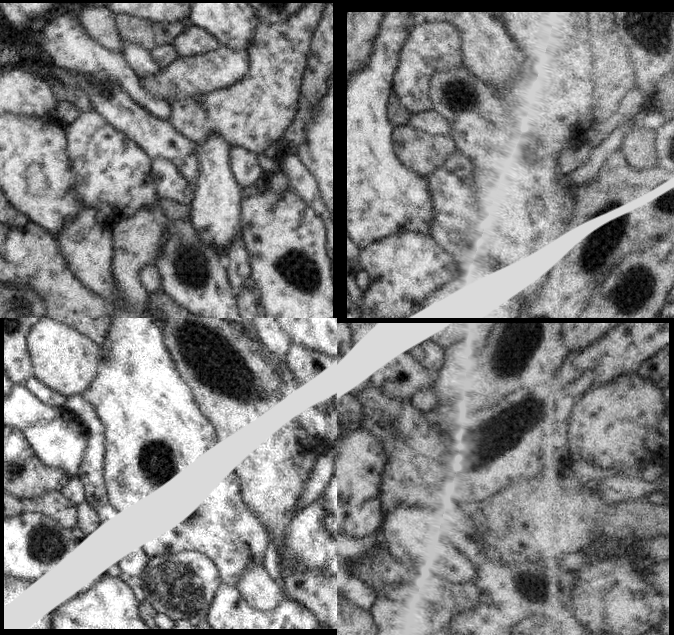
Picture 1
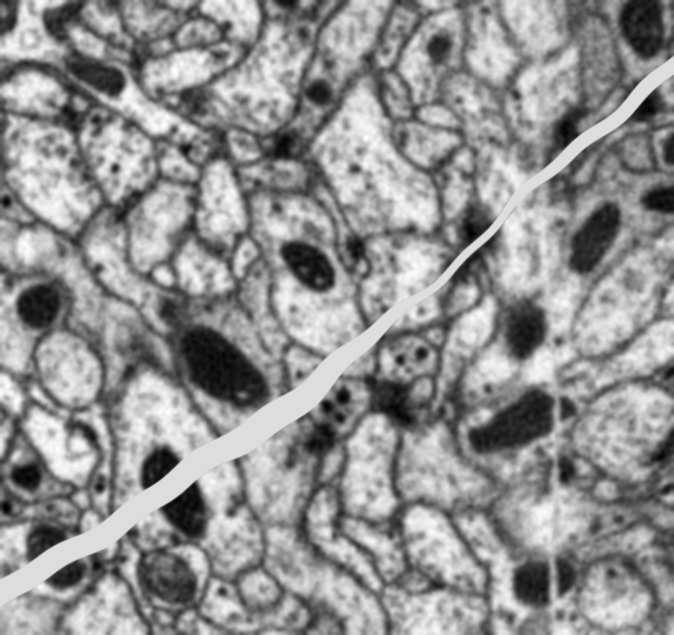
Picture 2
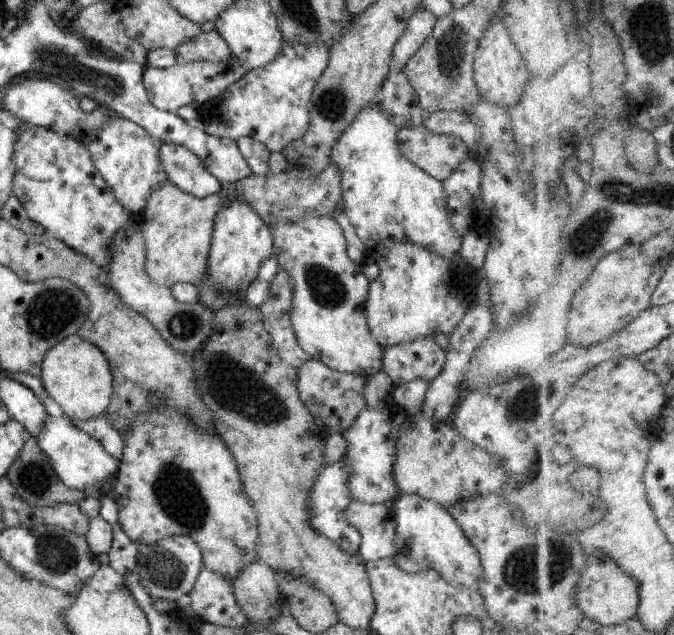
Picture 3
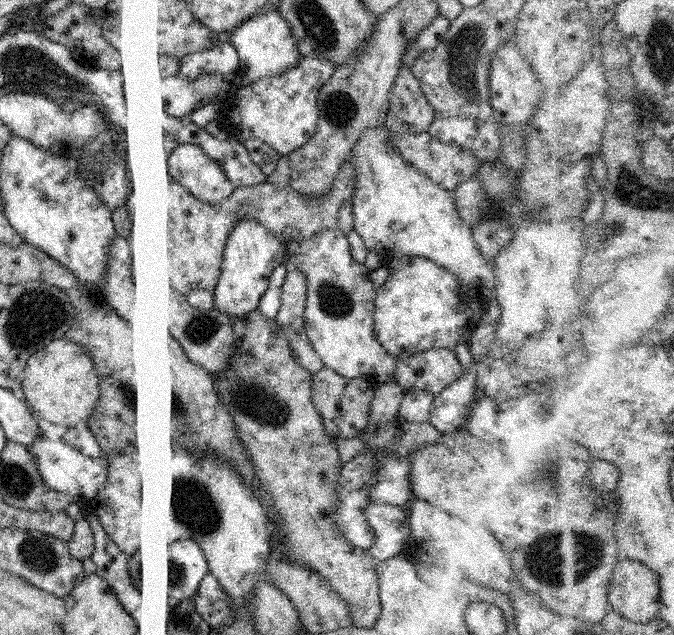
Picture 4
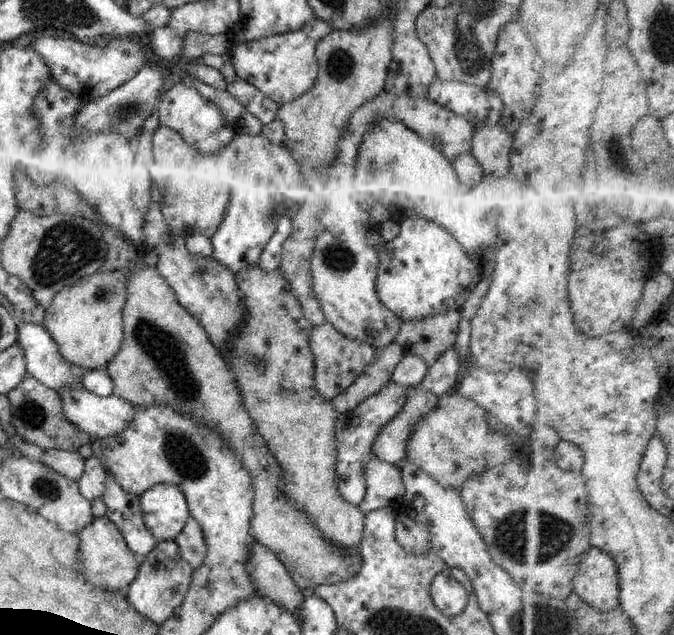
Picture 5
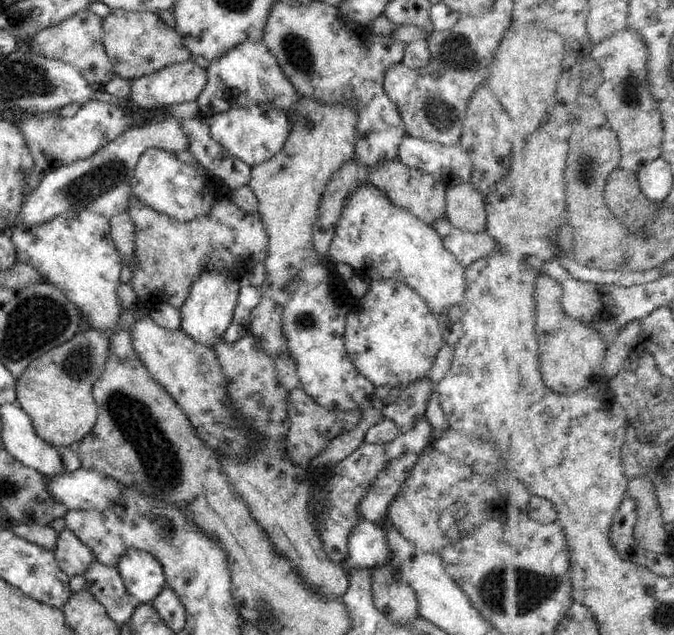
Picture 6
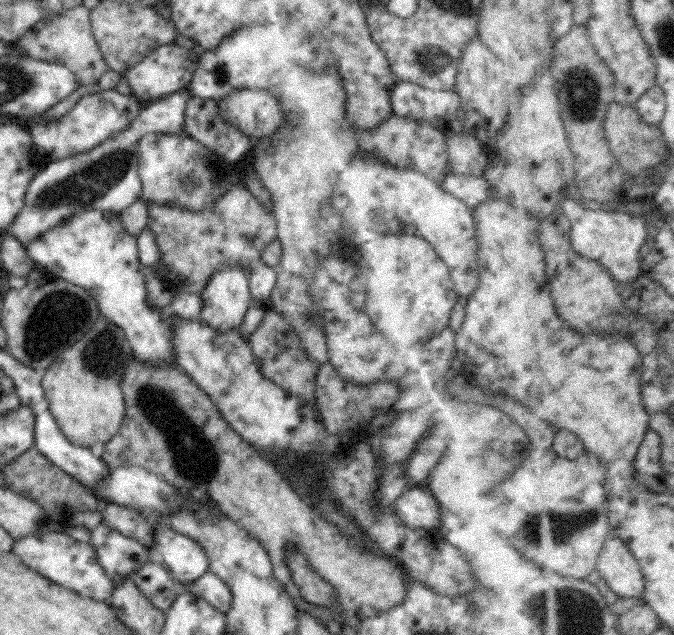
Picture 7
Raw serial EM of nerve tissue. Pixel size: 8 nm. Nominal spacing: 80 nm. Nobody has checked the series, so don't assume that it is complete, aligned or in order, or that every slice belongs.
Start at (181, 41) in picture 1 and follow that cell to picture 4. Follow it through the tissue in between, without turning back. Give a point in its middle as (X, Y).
(221, 57)

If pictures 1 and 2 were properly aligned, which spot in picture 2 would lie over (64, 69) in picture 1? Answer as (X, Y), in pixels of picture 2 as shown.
(72, 64)

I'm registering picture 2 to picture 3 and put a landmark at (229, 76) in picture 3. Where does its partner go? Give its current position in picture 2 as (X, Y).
(218, 62)

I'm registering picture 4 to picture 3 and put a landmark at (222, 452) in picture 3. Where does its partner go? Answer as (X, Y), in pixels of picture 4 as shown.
(230, 458)

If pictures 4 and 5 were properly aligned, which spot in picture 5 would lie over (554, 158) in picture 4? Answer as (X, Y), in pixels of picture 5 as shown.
(545, 126)

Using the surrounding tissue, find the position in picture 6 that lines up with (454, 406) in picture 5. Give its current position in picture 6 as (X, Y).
(426, 463)

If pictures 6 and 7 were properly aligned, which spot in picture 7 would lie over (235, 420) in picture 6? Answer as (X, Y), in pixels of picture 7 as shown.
(261, 399)

